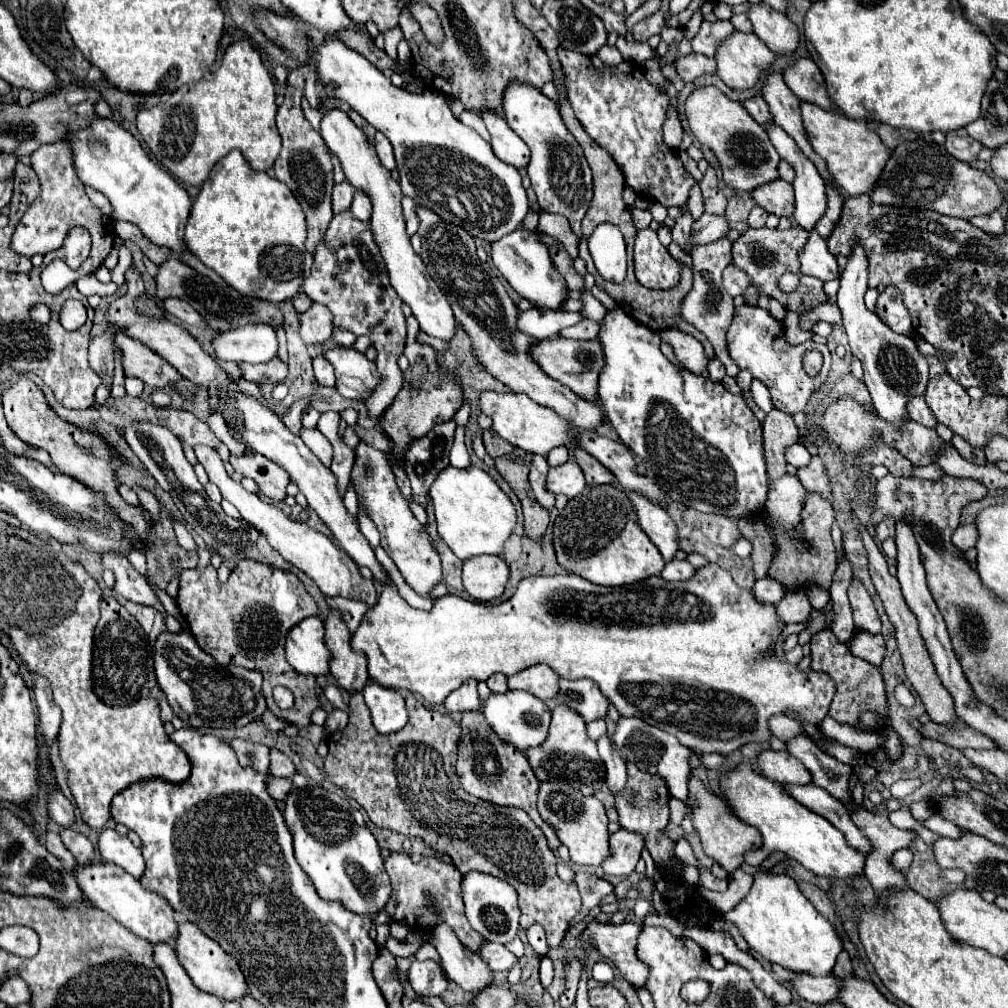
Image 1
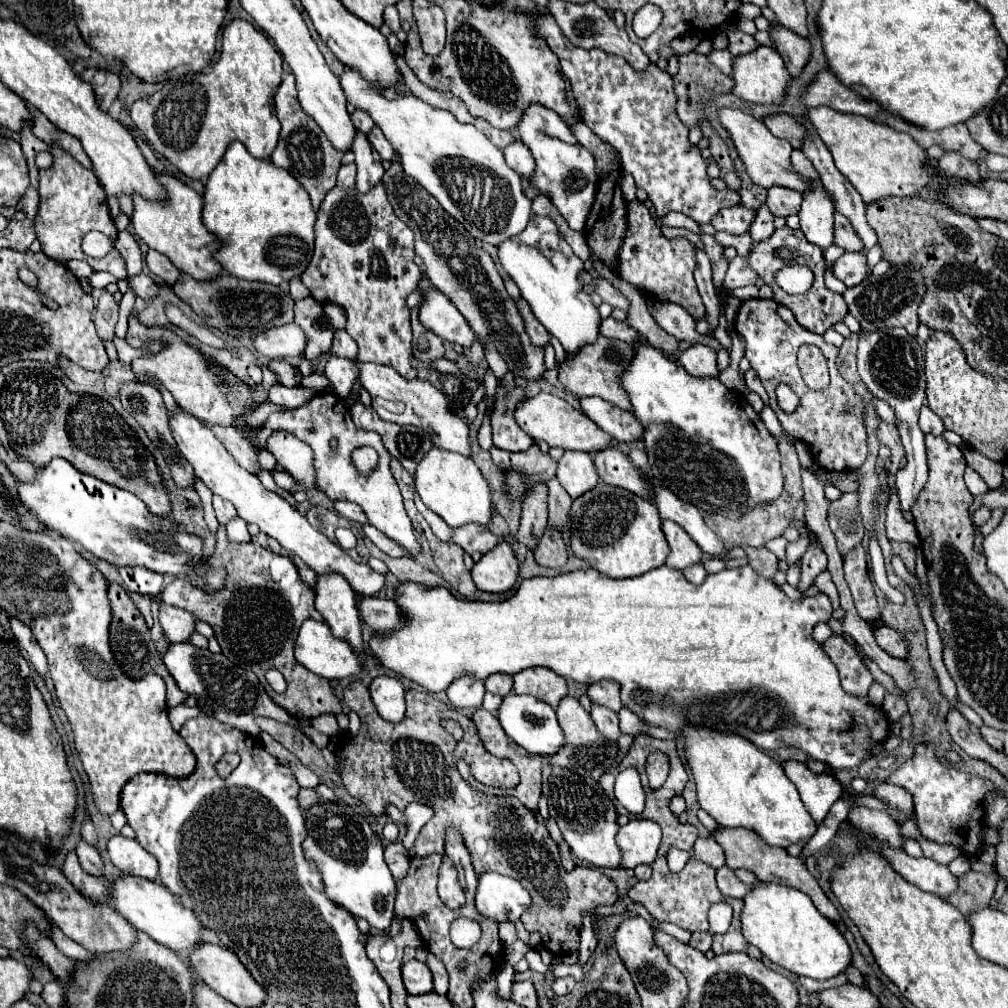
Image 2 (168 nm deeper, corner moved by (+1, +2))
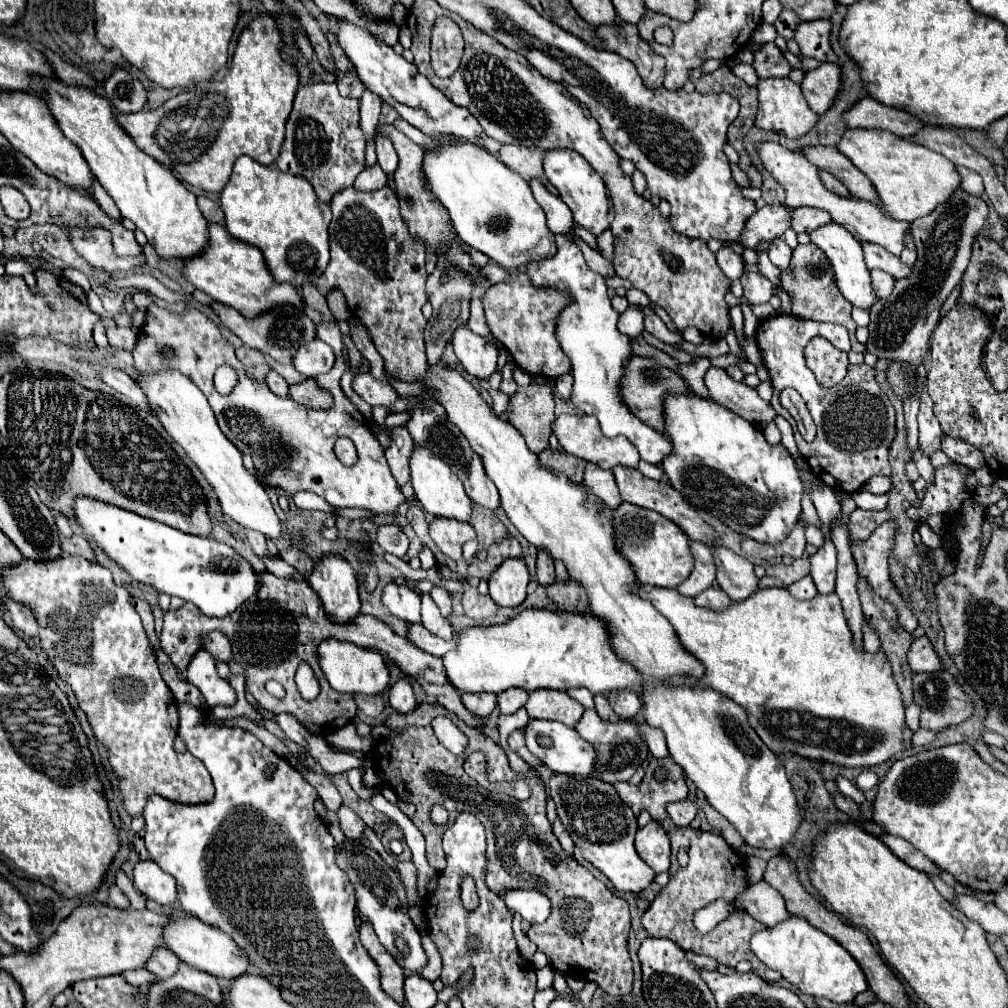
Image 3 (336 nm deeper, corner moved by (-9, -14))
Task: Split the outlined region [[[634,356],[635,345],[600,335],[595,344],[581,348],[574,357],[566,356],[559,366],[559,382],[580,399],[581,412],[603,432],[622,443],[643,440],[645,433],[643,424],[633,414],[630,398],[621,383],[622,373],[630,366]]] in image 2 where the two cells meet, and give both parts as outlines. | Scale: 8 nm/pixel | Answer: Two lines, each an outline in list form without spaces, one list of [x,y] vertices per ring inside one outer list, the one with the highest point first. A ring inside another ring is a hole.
[[[600,335],[595,344],[581,348],[574,357],[566,356],[563,364],[559,366],[559,382],[577,398],[596,396],[619,406],[622,410],[631,411],[630,398],[624,391],[621,377],[634,356],[635,345]]]
[[[596,396],[579,399],[581,412],[607,435],[612,435],[622,443],[643,440],[643,424],[639,423],[632,410],[622,410],[619,406]]]

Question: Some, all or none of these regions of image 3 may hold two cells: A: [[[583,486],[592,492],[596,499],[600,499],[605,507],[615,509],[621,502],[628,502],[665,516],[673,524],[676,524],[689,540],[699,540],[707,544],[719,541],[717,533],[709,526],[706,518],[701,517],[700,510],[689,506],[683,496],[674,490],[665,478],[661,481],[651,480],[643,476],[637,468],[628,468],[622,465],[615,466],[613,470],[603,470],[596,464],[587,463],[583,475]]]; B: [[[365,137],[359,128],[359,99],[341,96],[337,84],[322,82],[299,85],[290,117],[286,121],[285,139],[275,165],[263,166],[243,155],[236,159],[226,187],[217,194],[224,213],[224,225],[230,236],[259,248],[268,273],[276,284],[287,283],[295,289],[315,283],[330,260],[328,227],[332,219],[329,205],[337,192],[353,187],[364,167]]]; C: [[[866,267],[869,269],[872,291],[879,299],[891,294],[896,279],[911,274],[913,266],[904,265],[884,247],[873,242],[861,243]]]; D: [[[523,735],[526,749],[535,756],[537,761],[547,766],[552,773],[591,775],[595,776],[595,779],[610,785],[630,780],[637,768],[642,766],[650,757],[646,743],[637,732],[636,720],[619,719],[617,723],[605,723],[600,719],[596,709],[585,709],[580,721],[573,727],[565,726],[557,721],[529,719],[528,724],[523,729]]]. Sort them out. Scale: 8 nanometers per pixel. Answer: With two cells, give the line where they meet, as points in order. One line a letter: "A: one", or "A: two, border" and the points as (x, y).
A: two, border (613, 470), (612, 475), (619, 498), (622, 501)
B: two, border (274, 166), (281, 171), (303, 177), (311, 185), (315, 195), (328, 205)
C: two, border (869, 270), (873, 268), (883, 269), (895, 279)
D: two, border (573, 726), (573, 729), (592, 746), (592, 750), (595, 753), (591, 775)

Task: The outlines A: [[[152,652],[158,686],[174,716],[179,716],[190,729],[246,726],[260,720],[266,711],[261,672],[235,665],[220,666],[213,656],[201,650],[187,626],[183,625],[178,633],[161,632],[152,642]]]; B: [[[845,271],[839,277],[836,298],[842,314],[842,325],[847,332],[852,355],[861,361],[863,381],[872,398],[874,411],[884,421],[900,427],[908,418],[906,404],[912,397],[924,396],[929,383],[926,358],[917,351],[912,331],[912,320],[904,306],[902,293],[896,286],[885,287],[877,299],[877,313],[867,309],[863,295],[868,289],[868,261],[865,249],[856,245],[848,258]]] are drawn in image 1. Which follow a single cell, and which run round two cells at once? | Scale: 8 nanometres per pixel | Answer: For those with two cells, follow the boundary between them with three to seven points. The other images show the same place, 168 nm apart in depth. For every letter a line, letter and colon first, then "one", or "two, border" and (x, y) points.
A: one
B: two, border (875, 314), (897, 333), (912, 336)

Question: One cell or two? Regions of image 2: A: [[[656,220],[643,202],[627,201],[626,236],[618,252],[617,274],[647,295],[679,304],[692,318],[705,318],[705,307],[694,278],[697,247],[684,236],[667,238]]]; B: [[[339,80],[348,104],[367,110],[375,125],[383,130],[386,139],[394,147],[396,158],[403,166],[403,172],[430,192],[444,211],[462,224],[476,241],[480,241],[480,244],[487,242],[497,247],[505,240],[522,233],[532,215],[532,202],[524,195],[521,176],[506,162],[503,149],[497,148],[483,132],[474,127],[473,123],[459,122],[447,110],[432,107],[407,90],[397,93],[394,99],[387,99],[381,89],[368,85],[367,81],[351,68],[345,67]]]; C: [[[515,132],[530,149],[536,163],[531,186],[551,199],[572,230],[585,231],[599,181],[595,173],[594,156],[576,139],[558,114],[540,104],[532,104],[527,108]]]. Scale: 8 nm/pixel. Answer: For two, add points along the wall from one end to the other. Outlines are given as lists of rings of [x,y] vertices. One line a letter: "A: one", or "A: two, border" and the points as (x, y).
A: one
B: one
C: one

